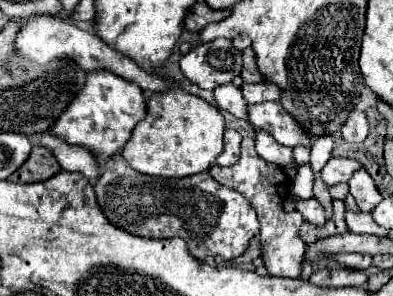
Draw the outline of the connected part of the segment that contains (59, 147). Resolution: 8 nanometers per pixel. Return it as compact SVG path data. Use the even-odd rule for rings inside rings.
M51 131L33 135L33 137L29 137L29 141L33 145L45 145L45 147L49 147L55 153L59 165L63 169L67 169L67 171L81 171L87 179L97 179L101 175L99 161L83 145L81 147L79 145L69 145L67 141L51 135Z

